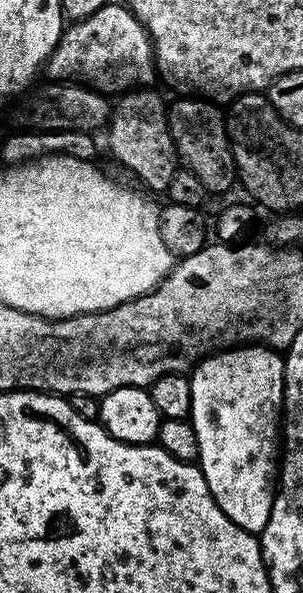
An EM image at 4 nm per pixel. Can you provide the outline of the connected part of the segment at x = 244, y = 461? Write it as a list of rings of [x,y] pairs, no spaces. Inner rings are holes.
[[[257,343],[241,347],[226,347],[202,358],[189,374],[192,387],[192,407],[188,418],[196,431],[198,460],[208,491],[216,499],[216,507],[249,533],[260,535],[272,515],[276,482],[280,477],[280,426],[284,421],[284,367],[283,354]]]

